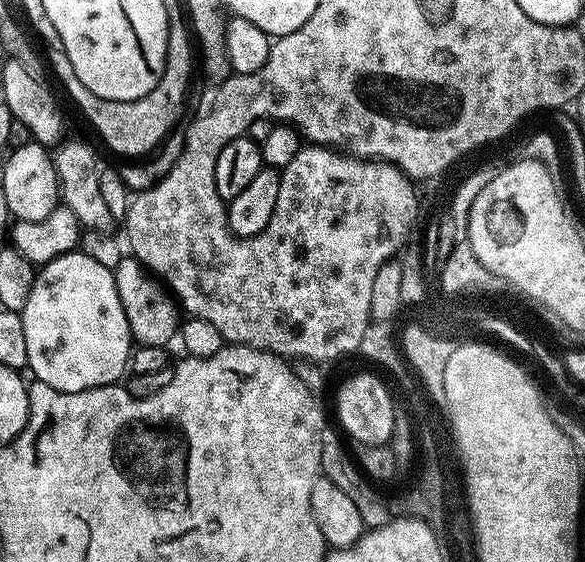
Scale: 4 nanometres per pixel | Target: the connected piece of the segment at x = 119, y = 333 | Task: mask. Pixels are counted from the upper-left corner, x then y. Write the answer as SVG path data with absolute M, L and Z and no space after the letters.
M73 250L55 256L33 275L26 310L20 313L20 317L22 330L26 330L28 368L39 383L54 386L54 390L77 392L115 384L129 367L134 339L115 285L113 269L94 262L94 258L86 258L84 252Z

